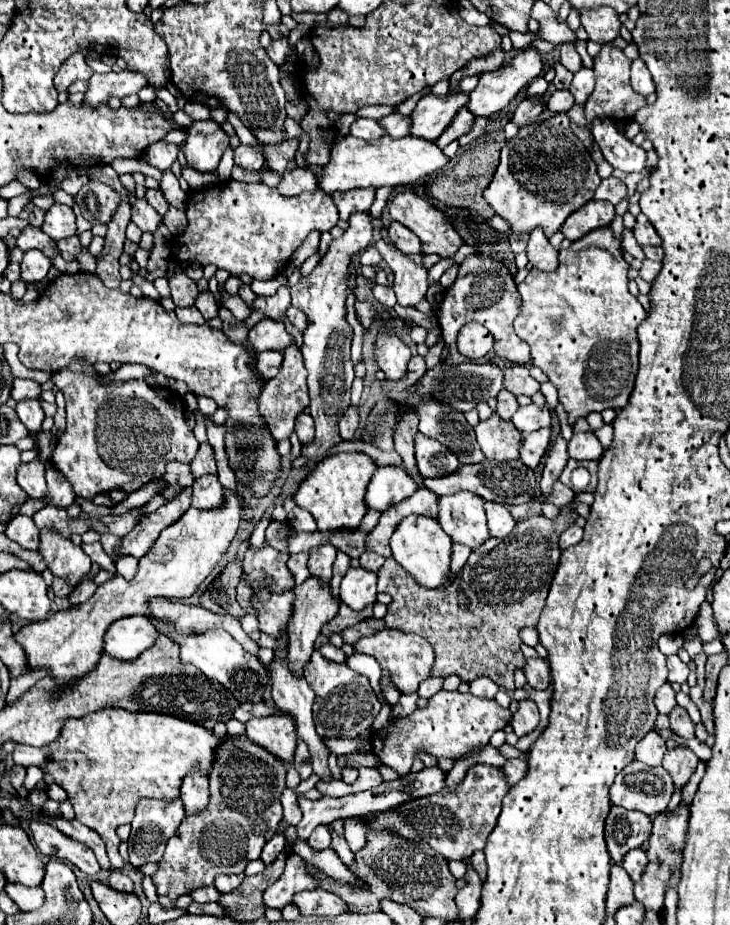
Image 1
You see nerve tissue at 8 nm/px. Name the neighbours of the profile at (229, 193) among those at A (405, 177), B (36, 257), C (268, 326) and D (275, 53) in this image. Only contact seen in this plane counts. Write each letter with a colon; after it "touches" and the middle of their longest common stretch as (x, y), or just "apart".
A: touches (324, 190)
B: apart
C: apart
D: apart

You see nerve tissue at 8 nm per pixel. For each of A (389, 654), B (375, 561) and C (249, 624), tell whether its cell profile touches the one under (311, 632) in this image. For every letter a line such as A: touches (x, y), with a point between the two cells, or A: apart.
A: apart
B: apart
C: apart

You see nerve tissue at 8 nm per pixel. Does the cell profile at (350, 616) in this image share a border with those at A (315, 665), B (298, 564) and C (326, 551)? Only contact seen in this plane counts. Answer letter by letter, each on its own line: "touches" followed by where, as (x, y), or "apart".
A: apart
B: apart
C: apart

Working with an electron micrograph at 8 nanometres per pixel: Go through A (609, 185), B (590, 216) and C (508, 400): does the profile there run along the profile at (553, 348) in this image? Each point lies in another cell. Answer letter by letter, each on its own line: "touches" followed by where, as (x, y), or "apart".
A: apart
B: touches (593, 230)
C: apart

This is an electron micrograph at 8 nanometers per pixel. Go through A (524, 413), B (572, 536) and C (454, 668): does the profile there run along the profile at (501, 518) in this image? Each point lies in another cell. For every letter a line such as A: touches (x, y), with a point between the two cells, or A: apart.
A: apart
B: apart
C: touches (507, 534)

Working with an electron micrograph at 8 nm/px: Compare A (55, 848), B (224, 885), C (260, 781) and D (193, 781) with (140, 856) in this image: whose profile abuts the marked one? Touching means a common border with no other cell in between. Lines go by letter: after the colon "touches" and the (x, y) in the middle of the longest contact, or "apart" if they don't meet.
A: apart
B: apart
C: touches (171, 837)
D: touches (182, 804)

